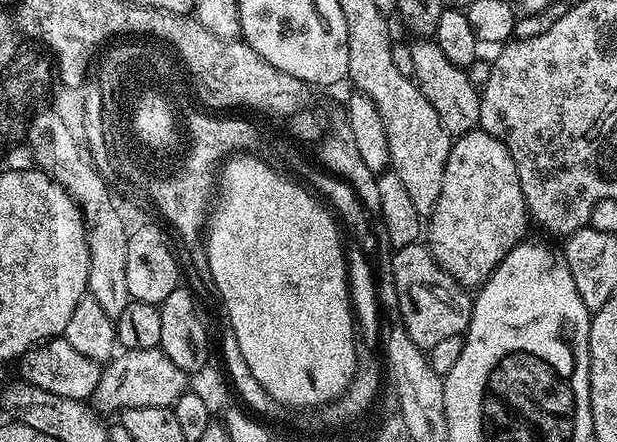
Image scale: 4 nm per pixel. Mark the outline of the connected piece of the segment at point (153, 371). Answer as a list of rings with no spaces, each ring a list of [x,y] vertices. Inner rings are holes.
[[[126,348],[118,351],[113,359],[104,365],[101,381],[93,391],[91,400],[98,413],[113,412],[120,414],[124,408],[139,406],[159,406],[172,408],[173,404],[187,391],[187,373],[179,370],[171,358],[160,348],[151,350],[131,350]]]

